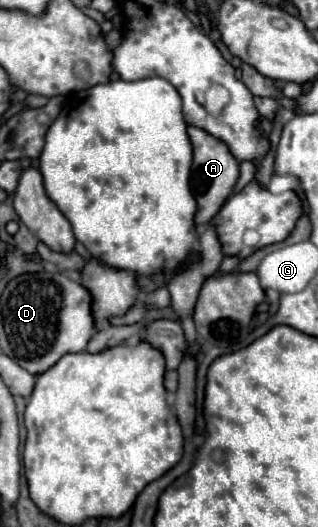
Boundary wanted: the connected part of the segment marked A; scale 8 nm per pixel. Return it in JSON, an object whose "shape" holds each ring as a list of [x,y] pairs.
{"shape":[[[189,126],[187,128],[191,144],[193,144],[193,172],[191,172],[191,190],[197,190],[197,216],[195,222],[207,224],[217,212],[219,208],[225,204],[225,200],[231,196],[233,186],[239,178],[239,160],[229,152],[229,146],[225,146],[225,142],[221,142],[219,138],[213,138],[209,132],[197,128],[197,126]]]}

